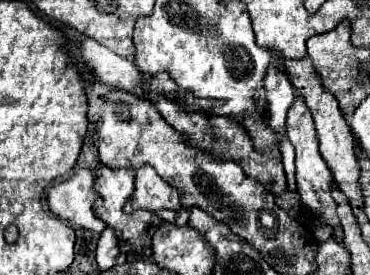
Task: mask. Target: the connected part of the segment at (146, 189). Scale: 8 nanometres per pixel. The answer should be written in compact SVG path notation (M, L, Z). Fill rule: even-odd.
M143 165L137 169L135 191L129 199L131 209L145 209L145 211L159 211L159 209L181 209L179 191L171 187L165 179L161 179L153 167Z

